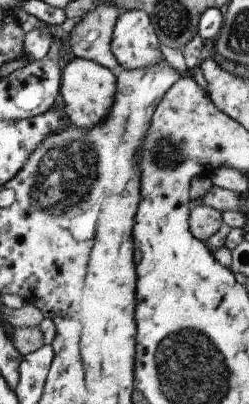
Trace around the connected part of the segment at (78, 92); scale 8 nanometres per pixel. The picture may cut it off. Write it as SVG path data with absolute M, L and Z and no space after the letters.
M75 57L61 70L59 94L71 124L80 130L90 130L92 126L102 122L112 106L115 94L116 73L90 60Z

